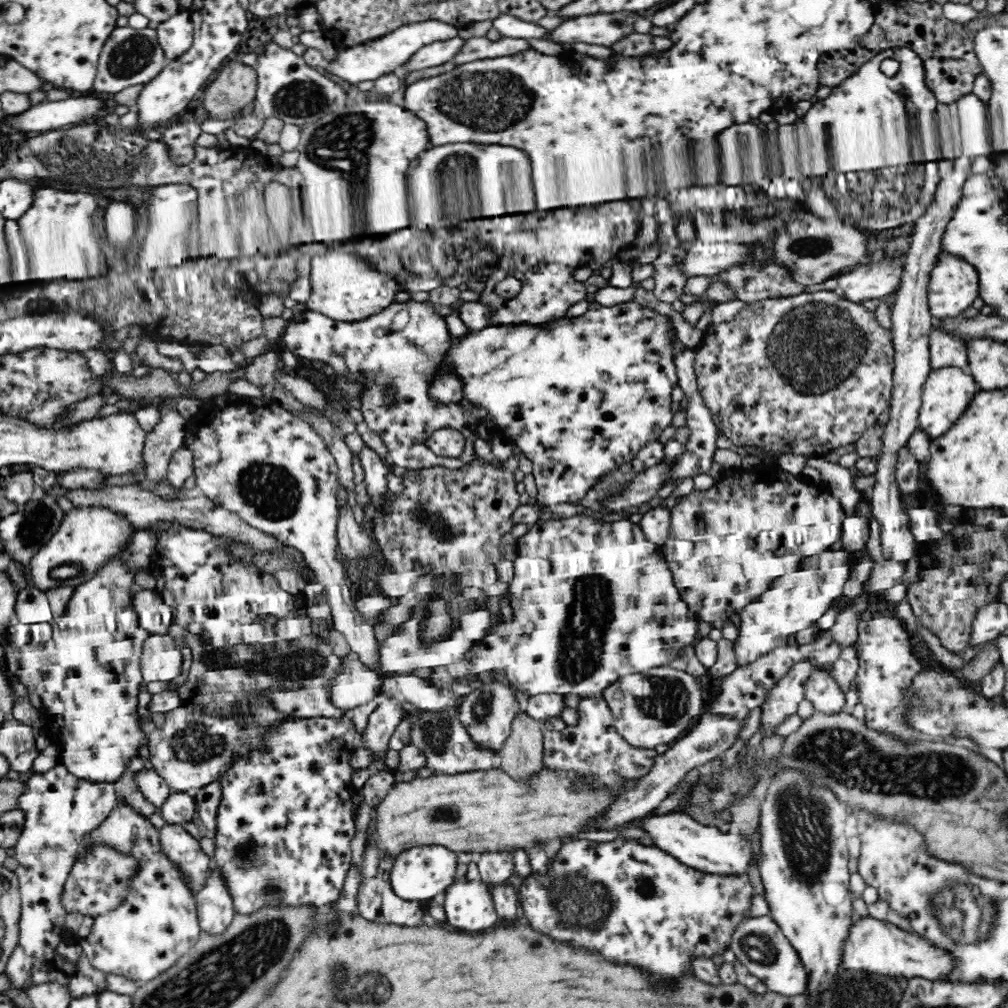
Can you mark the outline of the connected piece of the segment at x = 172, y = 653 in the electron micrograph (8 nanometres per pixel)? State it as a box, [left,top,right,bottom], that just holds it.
[141,634,182,682]

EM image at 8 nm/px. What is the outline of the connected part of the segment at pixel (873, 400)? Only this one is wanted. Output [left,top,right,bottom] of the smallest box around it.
[694,291,895,457]

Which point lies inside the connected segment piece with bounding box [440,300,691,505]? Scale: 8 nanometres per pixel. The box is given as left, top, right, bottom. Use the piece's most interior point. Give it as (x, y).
(576, 395)

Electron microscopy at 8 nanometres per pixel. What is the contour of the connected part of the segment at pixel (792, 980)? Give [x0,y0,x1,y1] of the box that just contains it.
[731,914,808,997]

